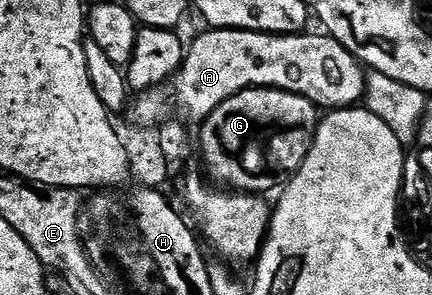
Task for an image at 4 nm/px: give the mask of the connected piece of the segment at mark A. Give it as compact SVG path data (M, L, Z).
M209 28L194 38L188 45L185 60L177 75L168 86L150 88L148 92L140 93L132 101L131 112L145 128L150 130L166 123L173 112L173 100L181 112L194 116L197 122L203 122L220 104L227 102L235 94L248 88L278 88L291 94L299 94L307 98L321 110L336 110L352 108L360 105L365 99L366 69L353 52L343 46L331 35L309 36L310 34L290 34L278 36L272 32L248 32L238 28Z

